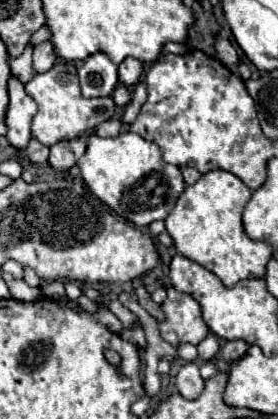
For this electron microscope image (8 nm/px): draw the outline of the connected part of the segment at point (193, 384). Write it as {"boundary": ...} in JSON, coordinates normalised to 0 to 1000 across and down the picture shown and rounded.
{"boundary":[[[665,866],[637,900],[629,900],[629,924],[637,933],[665,947],[665,952],[701,952],[716,947],[716,938],[730,933],[730,905],[716,895],[716,866]]]}

